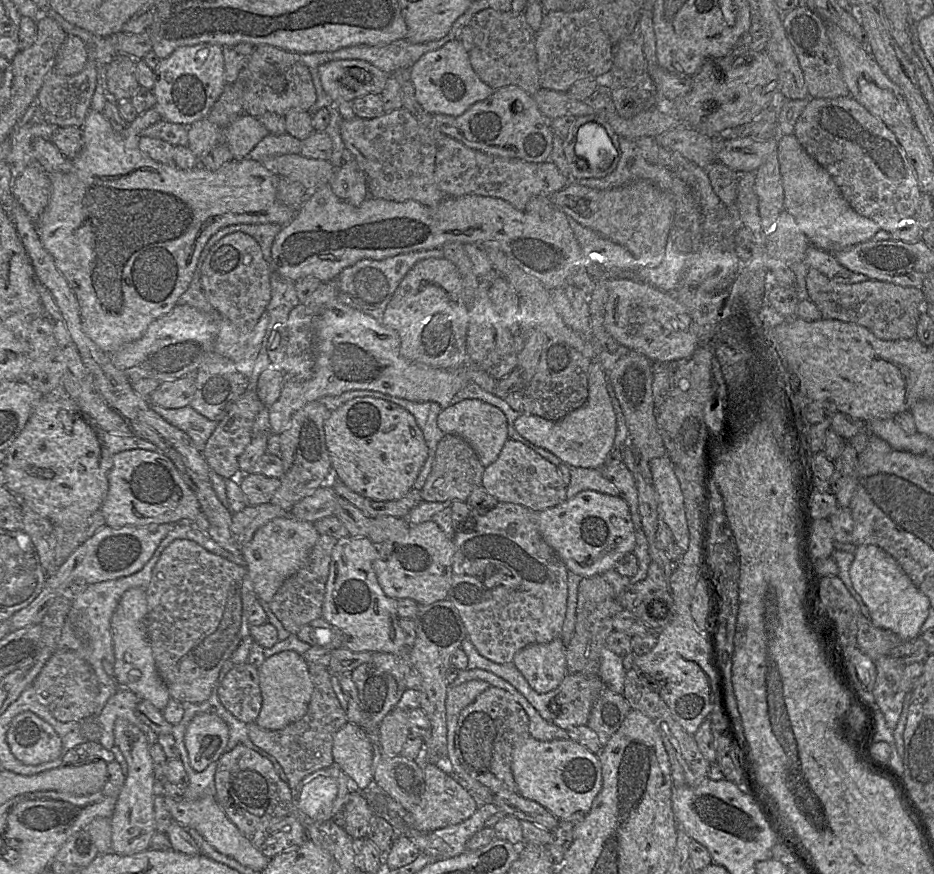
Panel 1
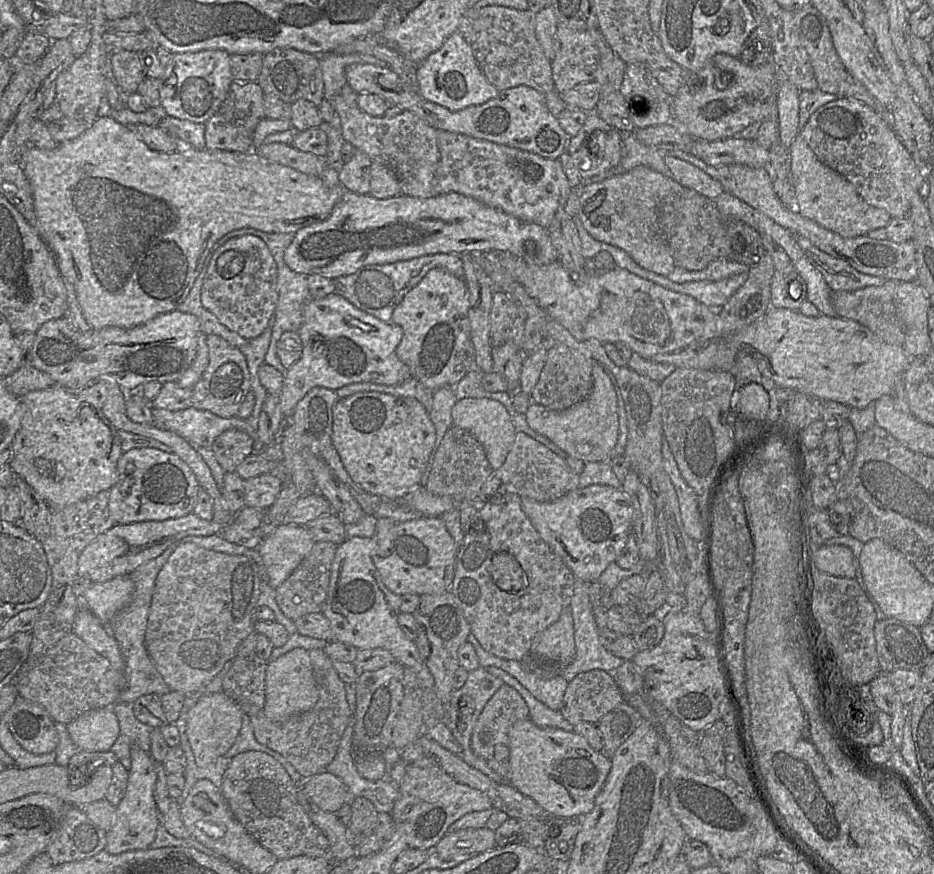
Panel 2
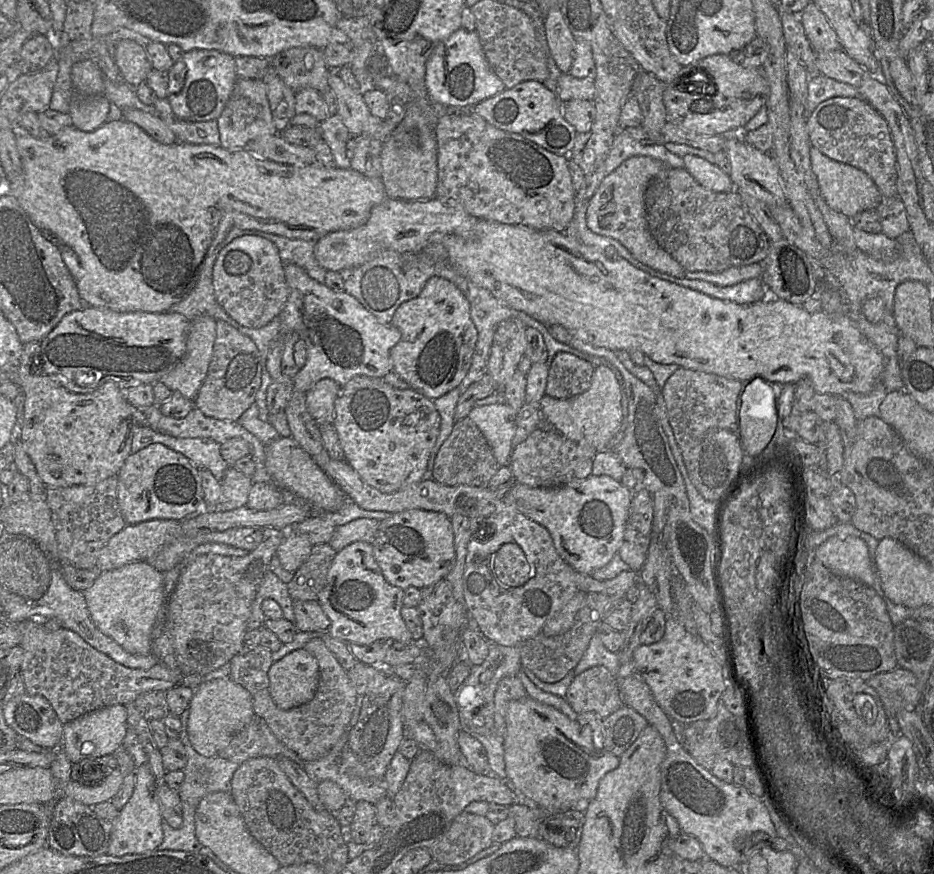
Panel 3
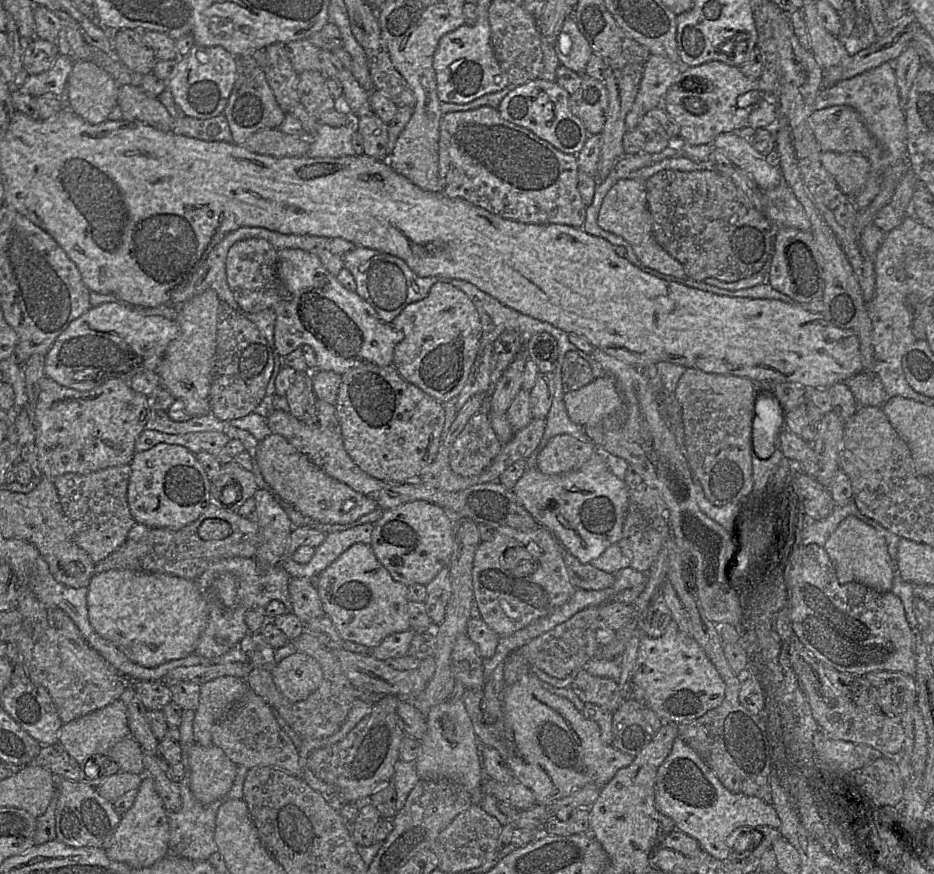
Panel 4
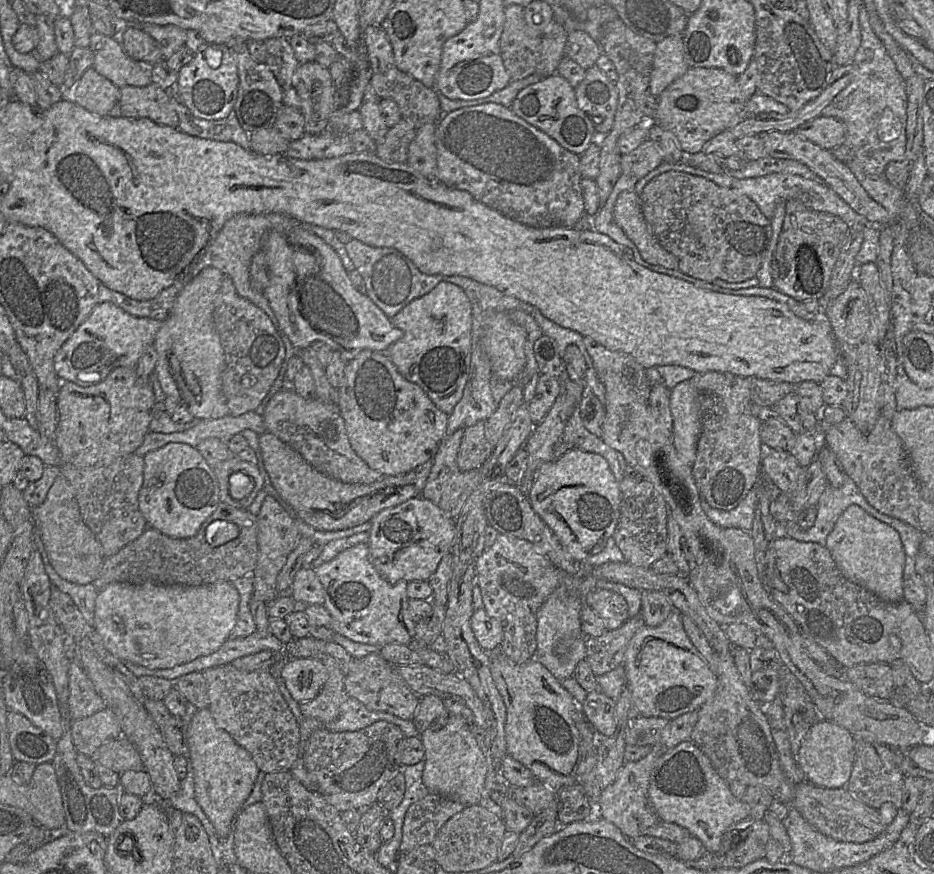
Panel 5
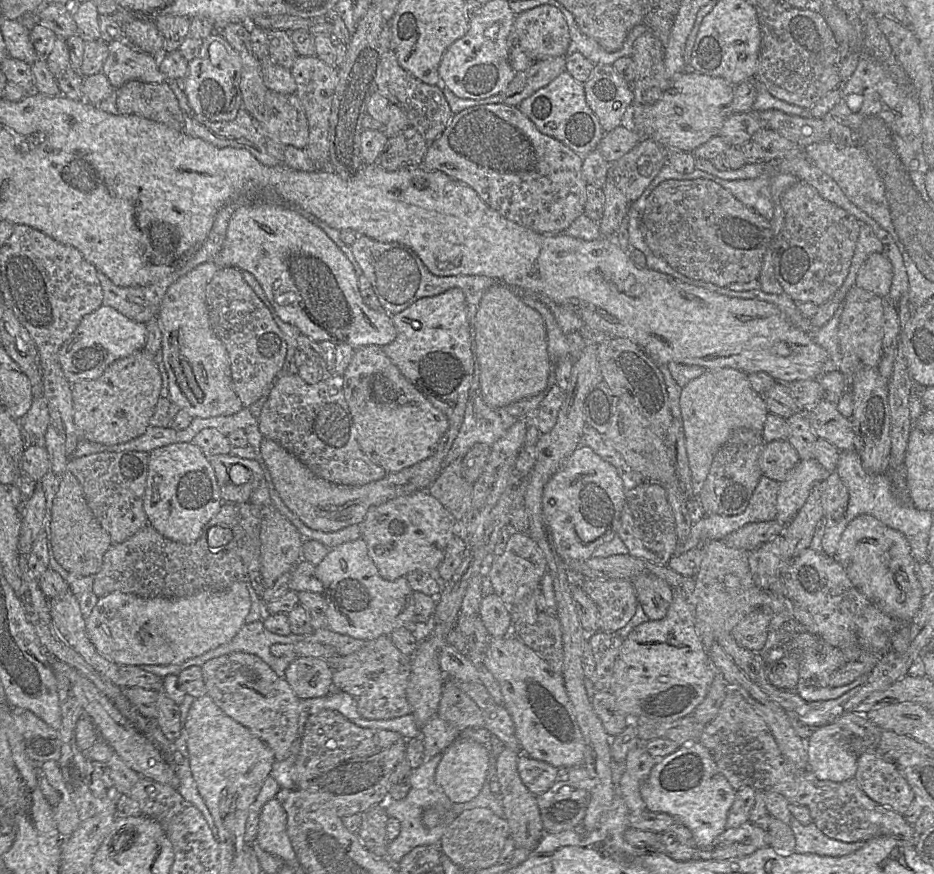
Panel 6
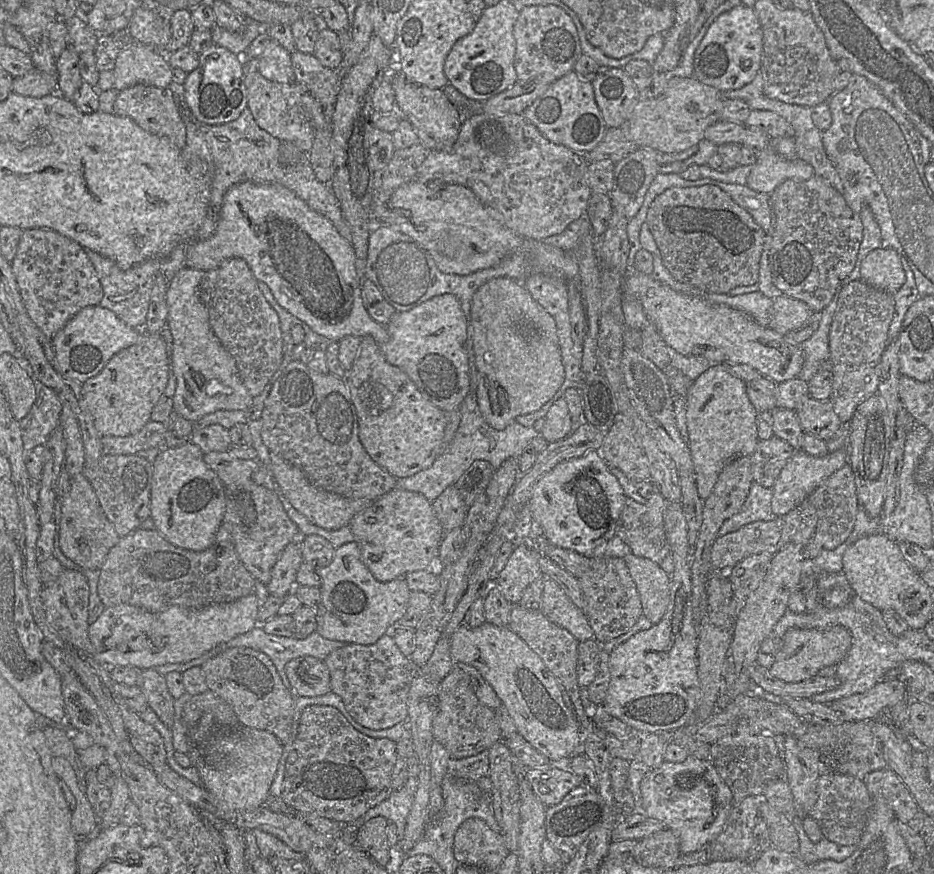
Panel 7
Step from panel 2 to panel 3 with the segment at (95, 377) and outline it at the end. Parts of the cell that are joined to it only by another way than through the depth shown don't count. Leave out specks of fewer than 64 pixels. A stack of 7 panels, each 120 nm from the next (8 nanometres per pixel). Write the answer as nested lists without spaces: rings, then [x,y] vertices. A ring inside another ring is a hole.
[[[82,308],[67,313],[40,342],[44,375],[59,375],[63,385],[74,393],[90,393],[105,382],[115,382],[121,390],[153,384],[168,374],[182,359],[190,320],[175,312],[116,312],[106,308]]]

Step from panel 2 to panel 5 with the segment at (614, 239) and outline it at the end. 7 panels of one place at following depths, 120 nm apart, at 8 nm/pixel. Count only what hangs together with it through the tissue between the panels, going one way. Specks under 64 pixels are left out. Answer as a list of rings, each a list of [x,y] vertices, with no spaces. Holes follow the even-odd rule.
[[[634,191],[621,192],[614,205],[613,221],[635,244],[642,259],[652,265],[678,270],[677,258],[665,250],[647,224]]]

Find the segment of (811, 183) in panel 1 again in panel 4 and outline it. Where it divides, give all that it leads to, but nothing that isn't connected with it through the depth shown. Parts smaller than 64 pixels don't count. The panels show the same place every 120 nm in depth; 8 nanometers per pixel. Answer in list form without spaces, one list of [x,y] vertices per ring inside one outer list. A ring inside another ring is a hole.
[[[822,151],[820,160],[844,194],[855,197],[863,189],[870,172],[870,162],[861,153]]]

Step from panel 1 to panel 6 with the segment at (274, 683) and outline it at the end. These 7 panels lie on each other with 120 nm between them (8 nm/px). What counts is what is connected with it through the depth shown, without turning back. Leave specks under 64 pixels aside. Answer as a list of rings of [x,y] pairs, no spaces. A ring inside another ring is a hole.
[[[298,657],[285,670],[285,680],[299,700],[326,696],[332,692],[332,672],[328,661]]]

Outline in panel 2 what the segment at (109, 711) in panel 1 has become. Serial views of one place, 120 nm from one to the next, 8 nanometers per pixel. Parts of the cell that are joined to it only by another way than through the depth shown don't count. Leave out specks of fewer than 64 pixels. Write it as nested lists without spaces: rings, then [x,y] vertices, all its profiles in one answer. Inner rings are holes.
[[[117,701],[112,709],[118,719],[119,735],[112,745],[110,751],[116,756],[118,761],[130,770],[130,748],[137,745],[143,751],[150,751],[150,735],[153,727],[140,722],[134,715],[133,703],[123,703]]]

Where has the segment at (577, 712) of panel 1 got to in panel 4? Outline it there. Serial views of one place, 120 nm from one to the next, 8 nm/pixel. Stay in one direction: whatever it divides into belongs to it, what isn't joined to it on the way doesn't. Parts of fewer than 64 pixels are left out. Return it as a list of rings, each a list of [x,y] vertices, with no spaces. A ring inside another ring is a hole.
[[[581,670],[570,688],[585,704],[592,703],[614,713],[624,700],[618,683],[614,680],[593,676]]]

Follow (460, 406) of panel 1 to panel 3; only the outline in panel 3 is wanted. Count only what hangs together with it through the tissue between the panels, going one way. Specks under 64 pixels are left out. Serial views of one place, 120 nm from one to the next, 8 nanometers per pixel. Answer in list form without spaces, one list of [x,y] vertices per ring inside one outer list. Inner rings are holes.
[[[506,404],[475,406],[468,418],[479,428],[500,467],[508,466],[516,433],[516,414]]]

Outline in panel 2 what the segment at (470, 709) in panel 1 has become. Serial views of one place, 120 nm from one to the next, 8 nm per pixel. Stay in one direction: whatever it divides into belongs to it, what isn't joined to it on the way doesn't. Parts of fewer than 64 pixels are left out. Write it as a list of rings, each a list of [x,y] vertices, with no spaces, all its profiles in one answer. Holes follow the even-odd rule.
[[[504,684],[487,702],[473,727],[470,740],[473,752],[483,758],[503,782],[510,783],[509,731],[515,722],[526,719],[529,719],[526,702],[514,688]]]

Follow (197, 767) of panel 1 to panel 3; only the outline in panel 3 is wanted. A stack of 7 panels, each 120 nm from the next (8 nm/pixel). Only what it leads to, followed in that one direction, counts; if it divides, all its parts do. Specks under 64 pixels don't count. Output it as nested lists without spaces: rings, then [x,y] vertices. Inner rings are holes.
[[[230,677],[201,683],[194,689],[190,702],[188,736],[193,748],[204,757],[218,756],[232,738],[255,716],[253,695]]]

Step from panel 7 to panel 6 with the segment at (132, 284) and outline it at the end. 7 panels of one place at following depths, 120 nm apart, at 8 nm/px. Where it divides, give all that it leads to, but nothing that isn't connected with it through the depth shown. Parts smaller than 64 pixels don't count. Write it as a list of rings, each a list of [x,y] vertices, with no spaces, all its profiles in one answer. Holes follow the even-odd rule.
[[[177,270],[146,286],[120,287],[113,284],[102,272],[97,271],[97,277],[102,288],[102,305],[112,307],[130,320],[144,324],[157,317],[168,287],[179,279]]]

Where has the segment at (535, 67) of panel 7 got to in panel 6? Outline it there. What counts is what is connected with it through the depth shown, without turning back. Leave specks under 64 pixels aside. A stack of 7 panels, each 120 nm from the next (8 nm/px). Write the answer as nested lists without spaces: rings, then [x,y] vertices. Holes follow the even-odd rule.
[[[543,4],[516,16],[509,36],[509,50],[510,45],[518,44],[522,51],[535,62],[553,56],[566,56],[570,42],[568,25],[561,11],[553,5]]]

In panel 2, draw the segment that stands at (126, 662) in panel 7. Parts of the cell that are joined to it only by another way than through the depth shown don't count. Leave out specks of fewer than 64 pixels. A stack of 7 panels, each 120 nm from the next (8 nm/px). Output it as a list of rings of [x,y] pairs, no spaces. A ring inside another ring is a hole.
[[[123,575],[106,582],[91,584],[82,600],[102,625],[109,625],[114,616],[128,604],[133,591],[134,582],[129,575]]]

